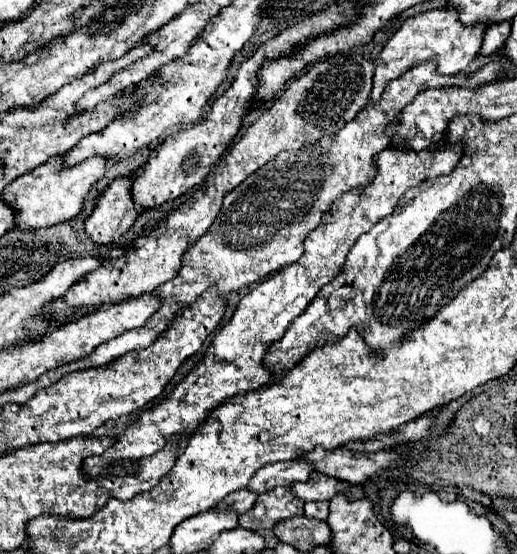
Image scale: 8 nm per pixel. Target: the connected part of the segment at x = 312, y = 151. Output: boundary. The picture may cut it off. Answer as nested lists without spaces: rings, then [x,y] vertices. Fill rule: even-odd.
[[[423,61],[399,79],[389,81],[383,97],[377,103],[367,103],[367,107],[357,113],[357,119],[349,121],[339,133],[327,135],[317,143],[309,143],[299,151],[279,153],[275,159],[249,175],[241,185],[225,195],[223,207],[215,217],[209,233],[203,235],[185,253],[179,275],[169,283],[157,287],[155,295],[157,299],[161,299],[161,307],[149,317],[149,323],[145,323],[145,327],[121,333],[117,339],[99,345],[97,351],[93,351],[93,355],[87,355],[85,359],[47,371],[33,383],[25,385],[27,397],[33,397],[37,391],[51,387],[67,373],[101,367],[125,355],[127,351],[149,347],[167,329],[173,315],[181,307],[193,303],[205,289],[217,287],[217,295],[227,297],[229,293],[241,287],[249,287],[251,283],[257,283],[267,275],[295,263],[303,255],[305,237],[321,223],[321,217],[329,211],[331,203],[353,187],[367,185],[375,177],[375,155],[391,143],[391,137],[385,133],[385,129],[399,119],[403,107],[409,105],[417,93],[431,87],[437,75],[437,61]]]

